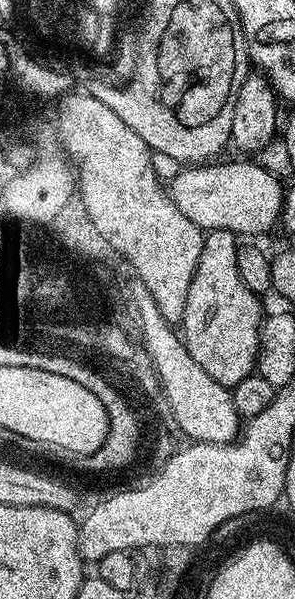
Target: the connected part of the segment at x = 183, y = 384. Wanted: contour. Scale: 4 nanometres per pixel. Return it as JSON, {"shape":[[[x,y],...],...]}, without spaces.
{"shape":[[[135,284],[131,290],[131,298],[135,301],[135,310],[139,313],[137,330],[141,335],[142,344],[147,356],[155,367],[155,374],[162,383],[164,396],[171,409],[174,425],[188,434],[188,439],[197,442],[234,442],[241,430],[239,413],[233,408],[231,390],[223,386],[193,356],[189,356],[182,337],[173,331],[172,323],[161,316],[153,296],[142,284]]]}

